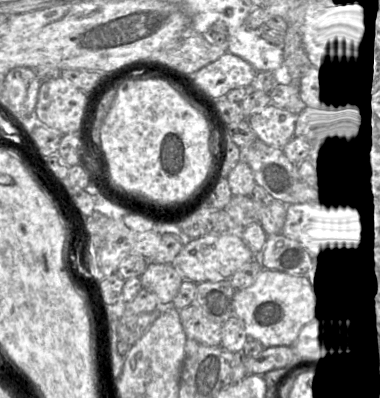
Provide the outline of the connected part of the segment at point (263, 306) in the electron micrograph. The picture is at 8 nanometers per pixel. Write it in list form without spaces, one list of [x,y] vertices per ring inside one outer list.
[[[265,268],[261,270],[251,286],[236,290],[234,314],[244,322],[248,336],[259,340],[265,347],[296,344],[304,331],[322,316],[320,315],[318,293],[309,277],[295,276],[283,271]]]

